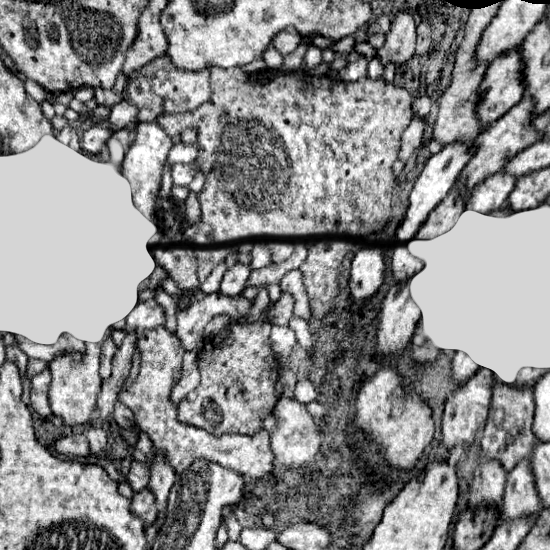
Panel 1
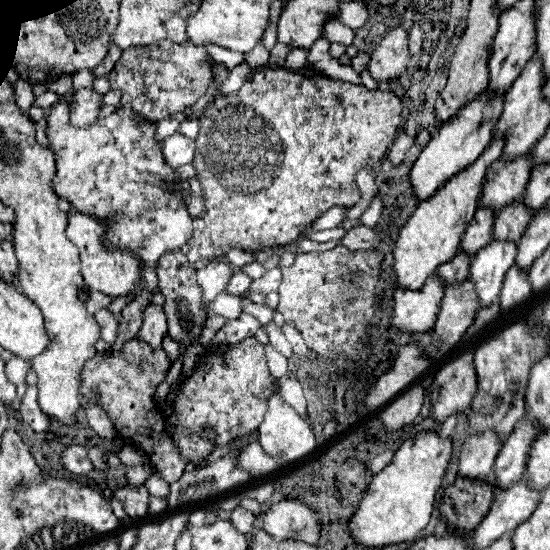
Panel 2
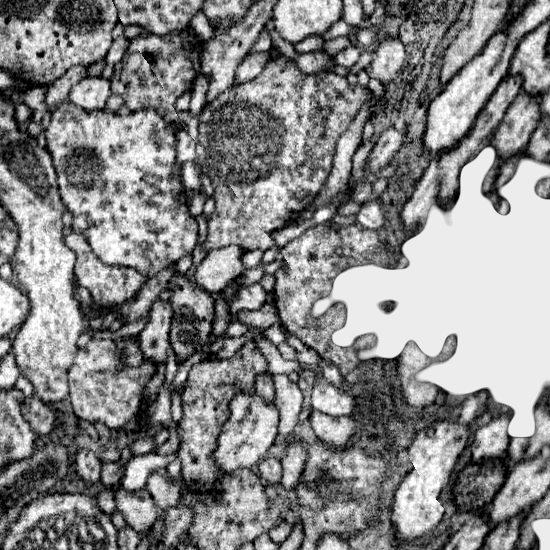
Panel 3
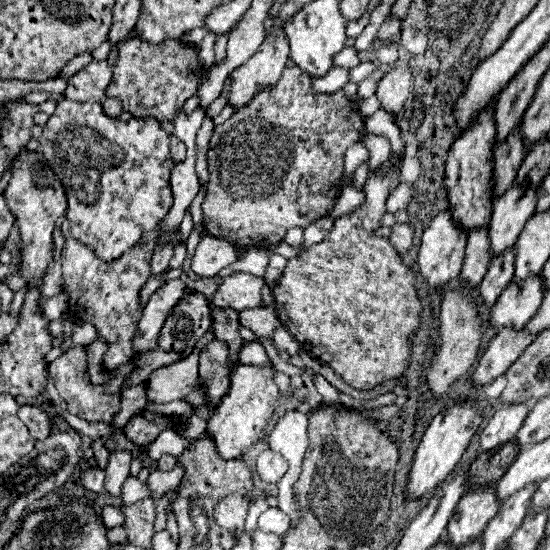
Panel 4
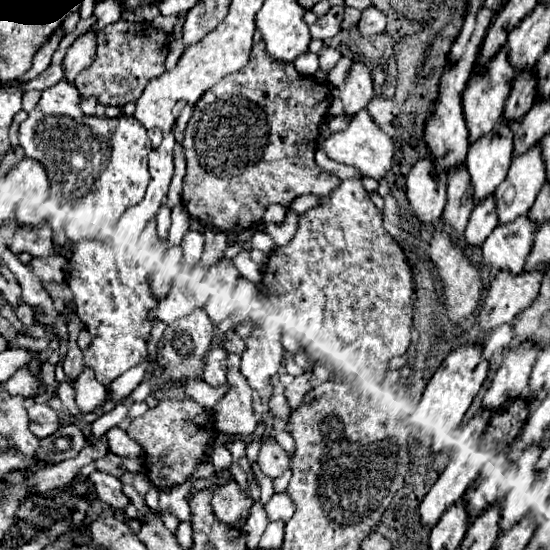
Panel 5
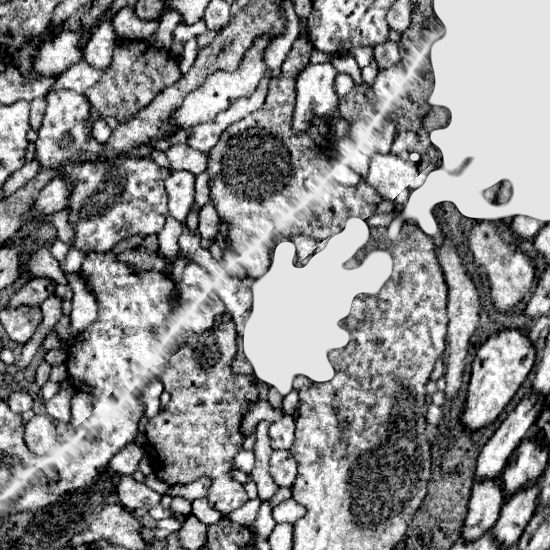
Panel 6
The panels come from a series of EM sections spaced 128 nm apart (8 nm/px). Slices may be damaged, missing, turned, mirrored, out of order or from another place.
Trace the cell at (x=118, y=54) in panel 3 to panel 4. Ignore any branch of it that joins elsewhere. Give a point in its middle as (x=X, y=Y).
(x=125, y=12)

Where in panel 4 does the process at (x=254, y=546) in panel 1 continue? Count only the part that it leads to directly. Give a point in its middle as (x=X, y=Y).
(x=267, y=546)

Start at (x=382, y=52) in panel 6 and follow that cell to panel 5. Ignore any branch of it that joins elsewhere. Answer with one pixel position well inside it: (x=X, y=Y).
(x=361, y=0)

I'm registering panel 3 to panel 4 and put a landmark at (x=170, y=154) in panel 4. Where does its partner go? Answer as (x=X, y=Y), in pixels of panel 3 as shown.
(x=179, y=156)

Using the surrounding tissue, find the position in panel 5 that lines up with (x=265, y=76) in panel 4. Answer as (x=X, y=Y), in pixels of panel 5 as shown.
(x=231, y=51)

